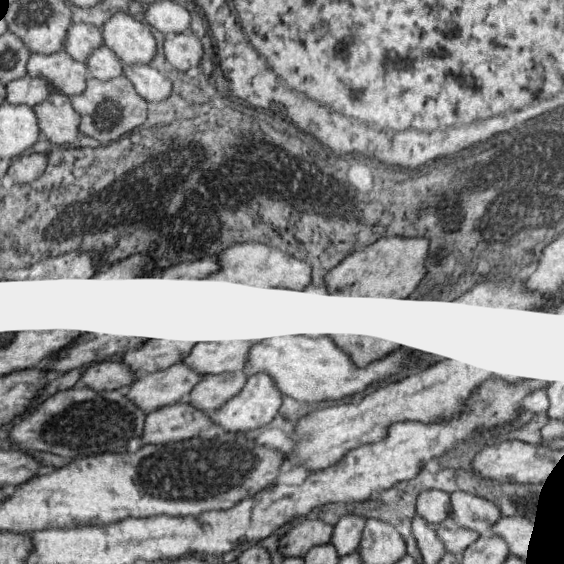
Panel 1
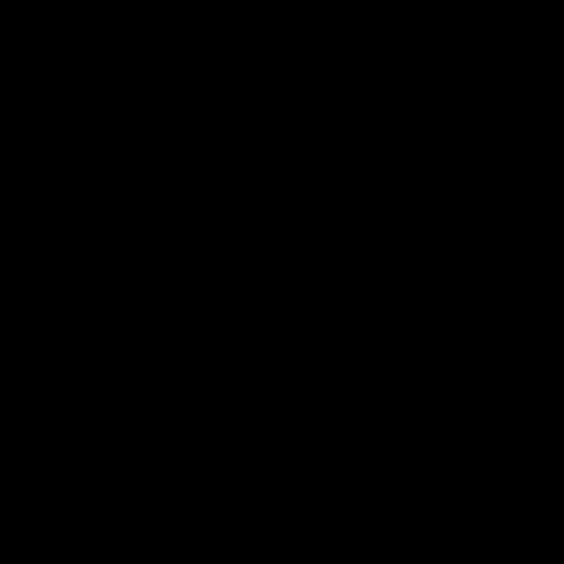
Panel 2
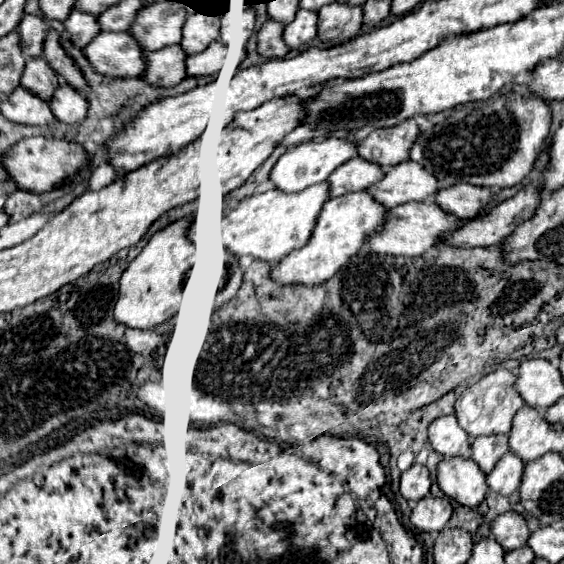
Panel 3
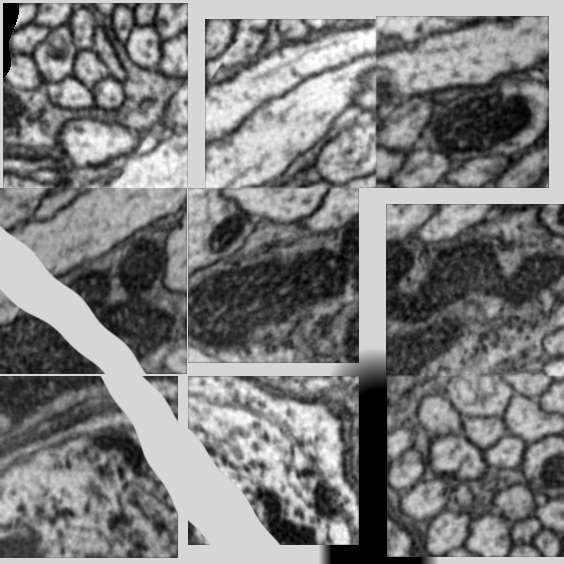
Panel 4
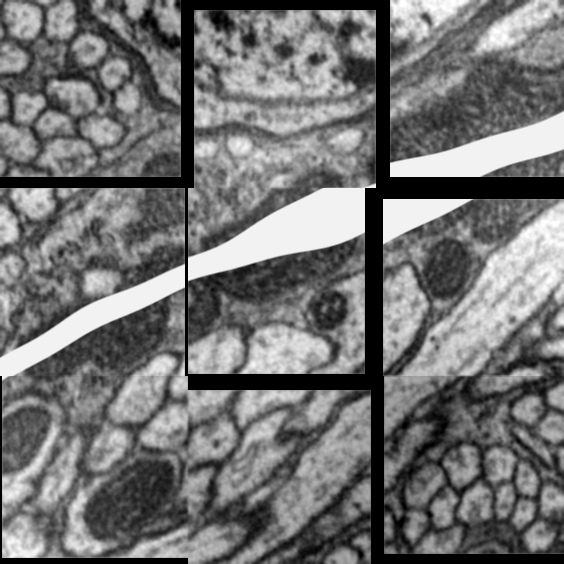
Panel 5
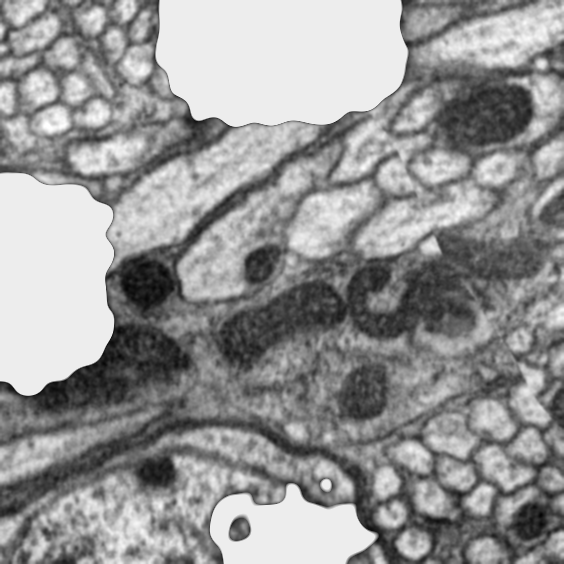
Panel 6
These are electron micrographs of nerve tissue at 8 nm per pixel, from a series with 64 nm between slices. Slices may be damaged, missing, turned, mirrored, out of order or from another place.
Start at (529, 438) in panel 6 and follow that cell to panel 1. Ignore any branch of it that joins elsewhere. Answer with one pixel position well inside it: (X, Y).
(28, 90)

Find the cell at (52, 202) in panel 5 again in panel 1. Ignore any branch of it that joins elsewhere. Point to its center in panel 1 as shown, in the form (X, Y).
(57, 118)

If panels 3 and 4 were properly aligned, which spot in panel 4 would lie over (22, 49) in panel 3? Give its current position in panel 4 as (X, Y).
(80, 39)

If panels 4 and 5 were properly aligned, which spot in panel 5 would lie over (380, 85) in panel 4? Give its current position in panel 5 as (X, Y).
(235, 518)

